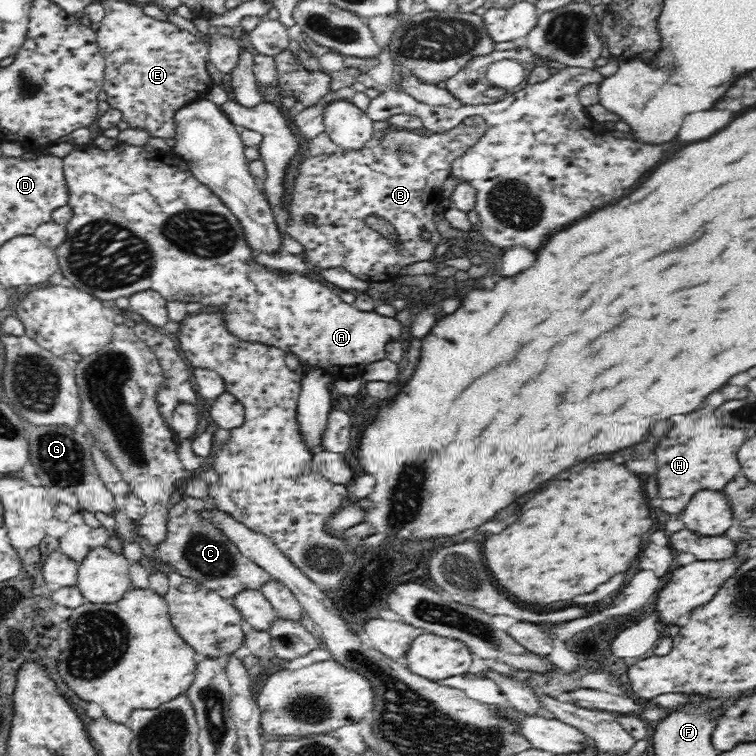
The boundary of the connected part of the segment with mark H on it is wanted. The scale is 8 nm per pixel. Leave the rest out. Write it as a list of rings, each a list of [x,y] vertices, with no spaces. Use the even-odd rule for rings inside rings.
[[[700,410],[700,412],[690,412],[686,416],[676,416],[676,420],[674,420],[676,426],[668,434],[668,438],[664,438],[656,448],[658,496],[662,498],[662,510],[668,514],[678,514],[683,511],[688,501],[700,489],[722,490],[729,480],[741,472],[737,452],[749,437],[748,433],[744,428],[726,426],[717,417],[714,418],[714,415],[708,416],[708,410]]]

